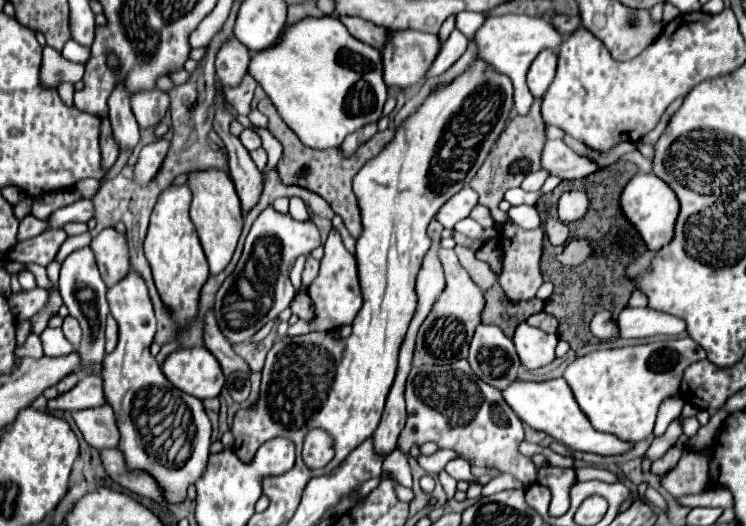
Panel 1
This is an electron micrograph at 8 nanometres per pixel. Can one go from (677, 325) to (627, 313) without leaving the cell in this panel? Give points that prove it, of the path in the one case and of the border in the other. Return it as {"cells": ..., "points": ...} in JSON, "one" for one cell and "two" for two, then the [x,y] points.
{"cells":"one","points":[[652,322]]}

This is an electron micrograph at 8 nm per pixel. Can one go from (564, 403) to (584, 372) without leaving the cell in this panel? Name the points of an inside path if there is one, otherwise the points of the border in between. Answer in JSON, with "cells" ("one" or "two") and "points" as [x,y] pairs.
{"cells":"two","points":[[563,377],[570,385],[571,391],[575,394],[575,399],[578,401],[582,412],[586,414],[587,419],[590,419],[595,429]]}

